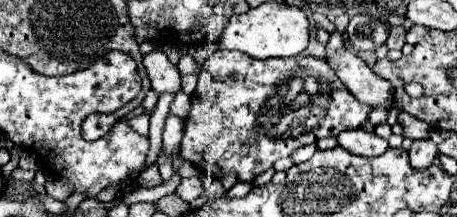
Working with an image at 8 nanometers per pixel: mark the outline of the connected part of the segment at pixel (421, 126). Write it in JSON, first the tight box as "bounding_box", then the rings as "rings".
{"bounding_box":[399,111,429,139],"rings":[[[401,111],[399,113],[399,121],[403,125],[403,137],[411,137],[411,139],[421,139],[423,135],[429,133],[429,125],[425,121],[419,121],[417,117],[411,117],[409,113]]]}

